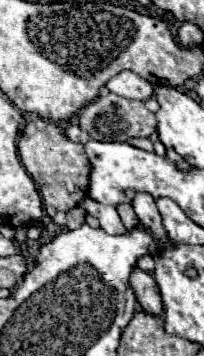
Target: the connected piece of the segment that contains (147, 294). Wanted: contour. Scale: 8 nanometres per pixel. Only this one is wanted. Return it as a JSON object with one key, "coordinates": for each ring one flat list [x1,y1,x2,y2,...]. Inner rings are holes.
{"coordinates":[[134,268,130,274,130,286,136,294,136,300,140,302,140,306,146,312,150,312,150,314,162,312,162,296,160,296,156,280,150,274,146,274,140,268]]}

